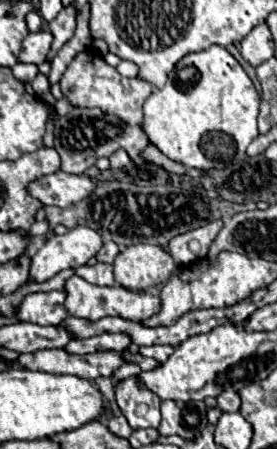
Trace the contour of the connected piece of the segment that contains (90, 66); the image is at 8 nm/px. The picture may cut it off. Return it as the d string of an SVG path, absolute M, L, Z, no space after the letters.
M80 52L72 64L66 68L60 88L64 98L74 106L74 108L100 108L106 114L116 114L122 118L126 124L142 124L142 104L150 96L152 86L140 78L128 80L122 78L116 68L108 66L100 56L94 52Z

